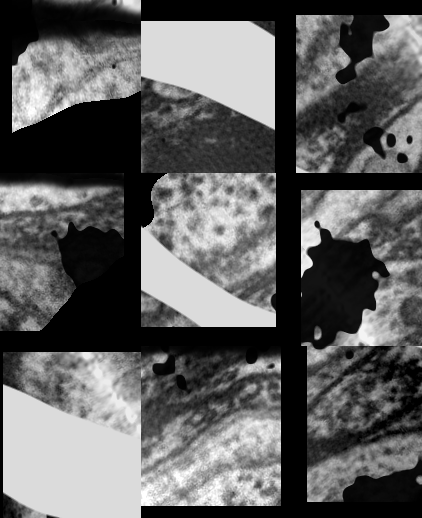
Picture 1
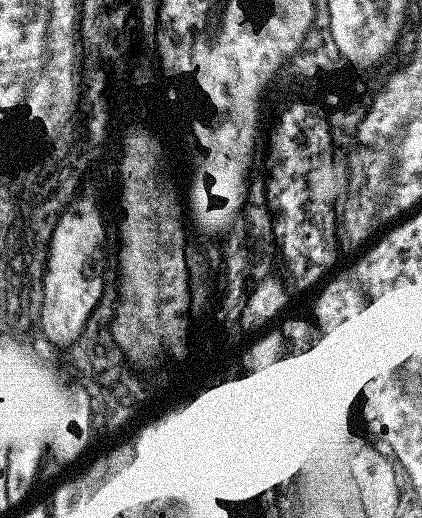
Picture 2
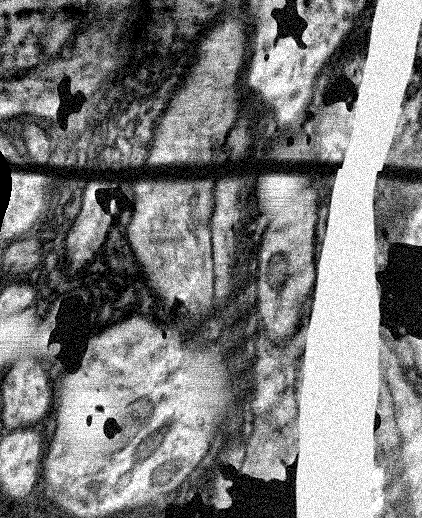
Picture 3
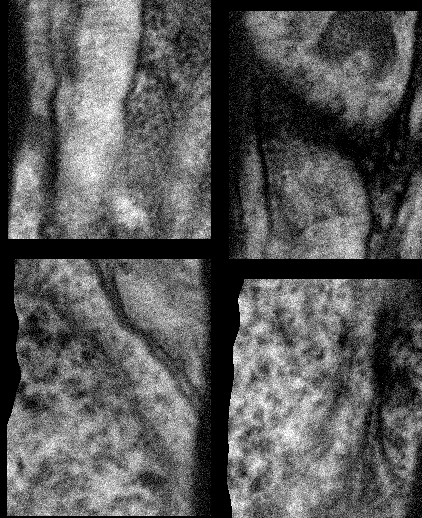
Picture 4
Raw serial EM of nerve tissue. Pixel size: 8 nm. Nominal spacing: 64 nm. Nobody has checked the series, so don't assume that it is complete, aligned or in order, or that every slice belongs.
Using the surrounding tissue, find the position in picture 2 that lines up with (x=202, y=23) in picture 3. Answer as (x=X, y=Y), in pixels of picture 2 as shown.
(x=118, y=48)

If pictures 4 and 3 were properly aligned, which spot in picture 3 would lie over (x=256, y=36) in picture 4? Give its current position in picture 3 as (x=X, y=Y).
(x=193, y=430)

